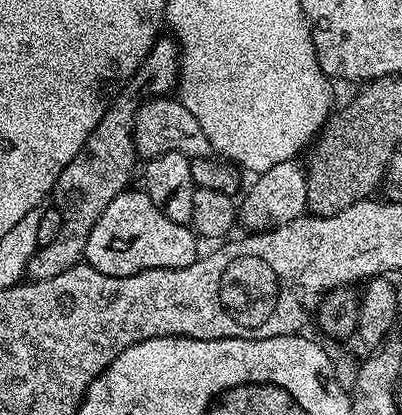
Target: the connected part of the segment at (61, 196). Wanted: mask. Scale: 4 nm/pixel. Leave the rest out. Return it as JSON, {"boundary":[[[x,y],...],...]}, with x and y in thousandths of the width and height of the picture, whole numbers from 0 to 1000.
{"boundary":[[[393,87],[361,137],[361,149],[341,164],[341,178],[313,193],[306,212],[266,258],[236,316],[226,316],[201,369],[187,373],[187,383],[177,383],[167,402],[157,402],[157,422],[147,422],[142,451],[127,467],[129,482],[142,482],[134,484],[137,501],[152,511],[157,547],[137,573],[137,586],[117,586],[87,605],[67,651],[70,675],[137,672],[137,663],[157,663],[157,653],[204,636],[216,576],[226,569],[226,547],[246,537],[246,518],[266,508],[266,489],[276,489],[286,470],[323,453],[331,395],[346,388],[346,371],[331,354],[331,292],[341,282],[341,265],[351,260],[356,239],[408,234],[443,212],[448,145],[450,123],[428,87]]]}

